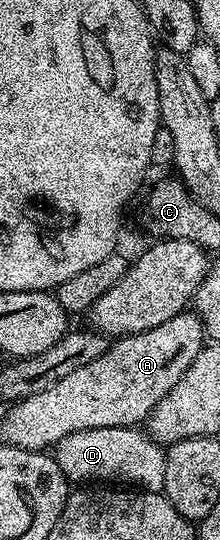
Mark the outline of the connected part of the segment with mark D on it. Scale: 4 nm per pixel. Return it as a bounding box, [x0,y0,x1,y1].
[53,427,165,493]

